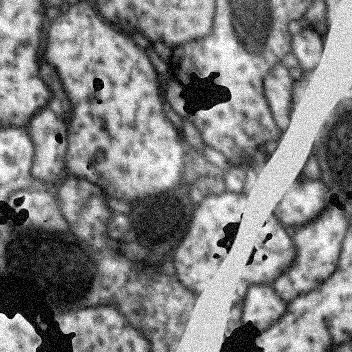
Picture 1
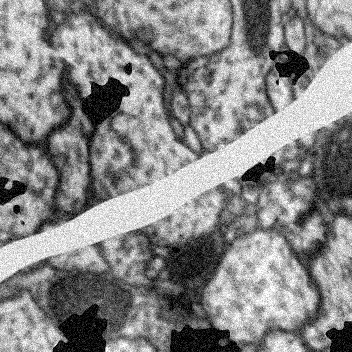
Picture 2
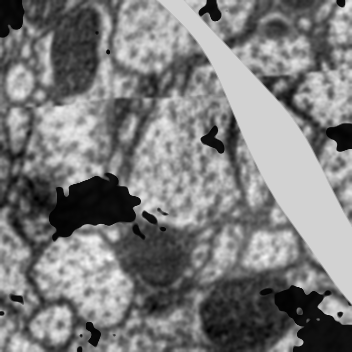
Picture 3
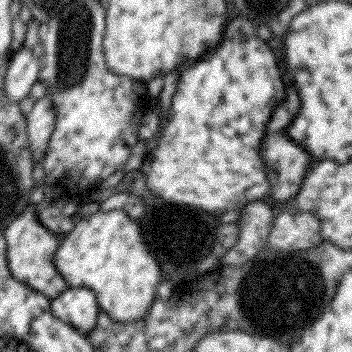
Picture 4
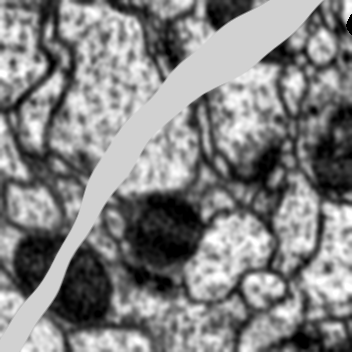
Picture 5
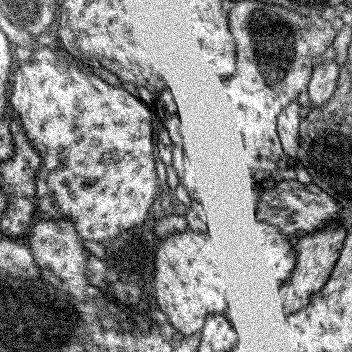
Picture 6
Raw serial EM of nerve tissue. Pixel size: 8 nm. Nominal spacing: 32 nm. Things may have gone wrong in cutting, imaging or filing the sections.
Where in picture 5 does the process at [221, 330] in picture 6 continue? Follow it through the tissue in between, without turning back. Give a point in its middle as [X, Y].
[262, 288]

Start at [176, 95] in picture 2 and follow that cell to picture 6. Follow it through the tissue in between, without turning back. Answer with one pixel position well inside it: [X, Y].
[165, 147]

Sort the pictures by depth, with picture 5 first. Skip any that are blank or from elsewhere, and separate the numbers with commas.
5, 3, 4, 1, 2, 6

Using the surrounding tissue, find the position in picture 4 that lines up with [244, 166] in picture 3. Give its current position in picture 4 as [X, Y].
[276, 163]

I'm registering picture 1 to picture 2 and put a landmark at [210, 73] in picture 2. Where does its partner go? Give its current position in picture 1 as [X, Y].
[197, 62]

